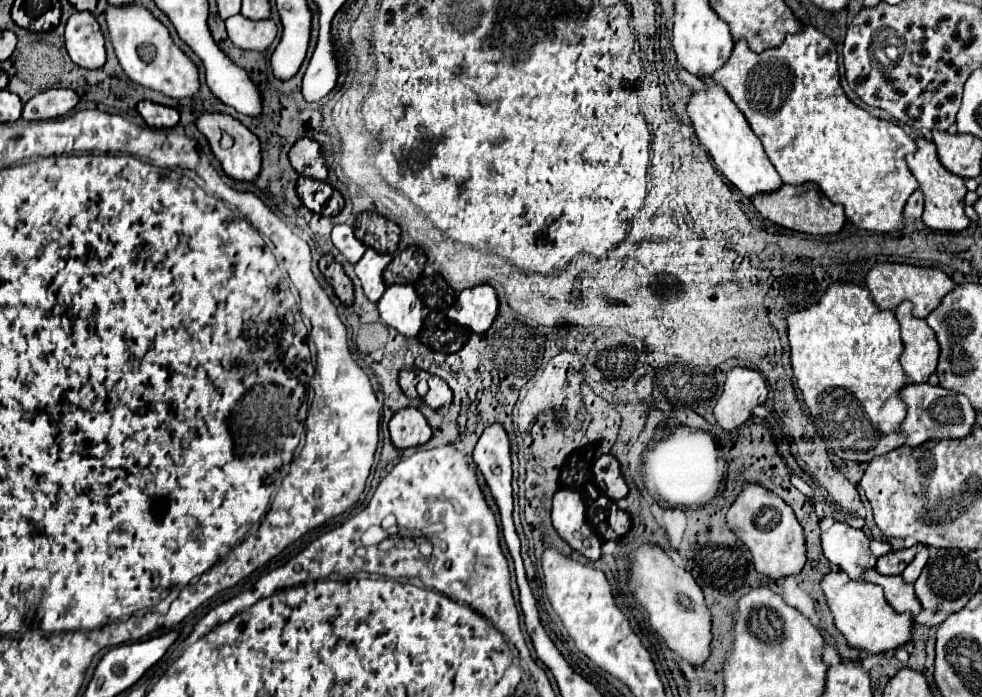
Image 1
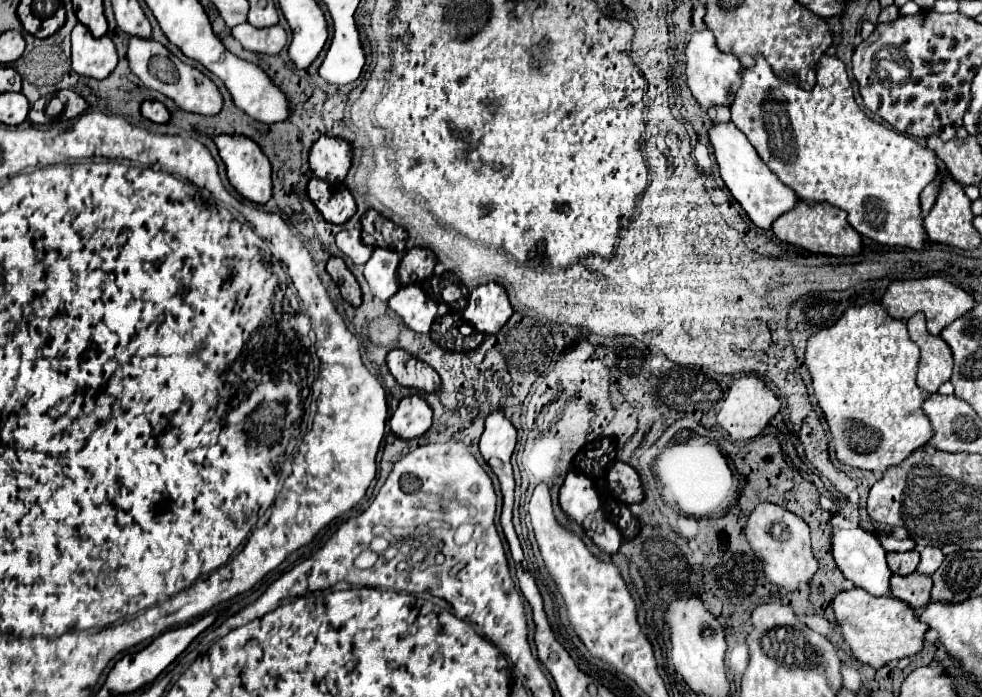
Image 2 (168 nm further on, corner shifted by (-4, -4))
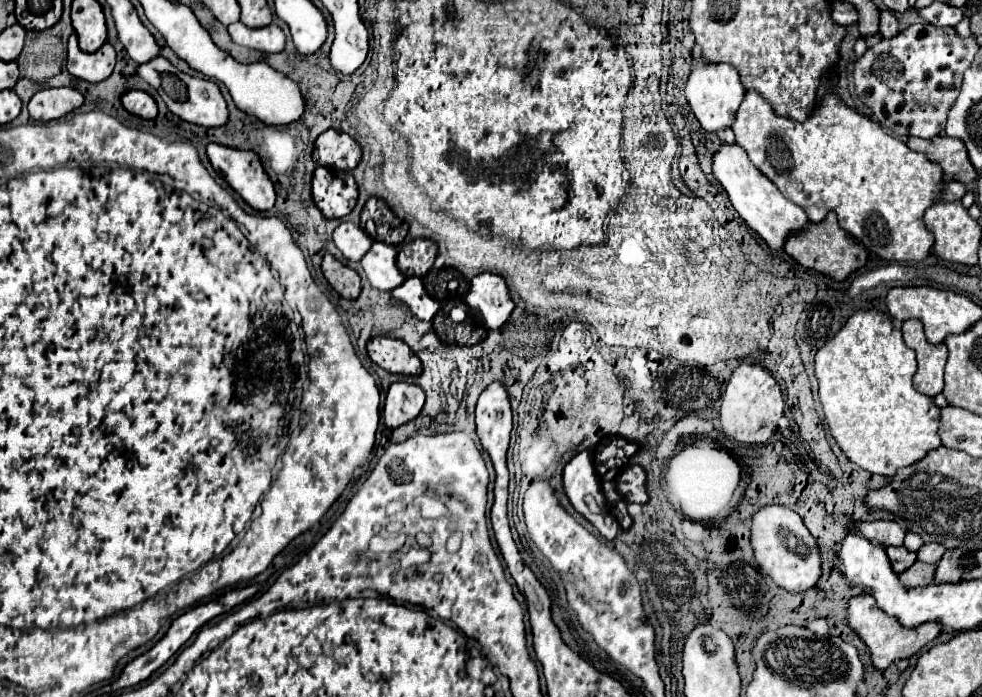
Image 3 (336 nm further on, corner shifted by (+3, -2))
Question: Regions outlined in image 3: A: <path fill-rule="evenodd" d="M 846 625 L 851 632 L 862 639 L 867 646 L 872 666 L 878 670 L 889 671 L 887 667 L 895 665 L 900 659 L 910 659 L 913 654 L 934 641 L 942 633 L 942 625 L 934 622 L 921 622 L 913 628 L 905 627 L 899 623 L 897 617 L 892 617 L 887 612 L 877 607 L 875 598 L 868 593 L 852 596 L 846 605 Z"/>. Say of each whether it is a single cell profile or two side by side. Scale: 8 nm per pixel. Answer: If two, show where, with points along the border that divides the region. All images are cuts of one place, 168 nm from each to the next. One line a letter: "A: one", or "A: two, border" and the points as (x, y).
A: one

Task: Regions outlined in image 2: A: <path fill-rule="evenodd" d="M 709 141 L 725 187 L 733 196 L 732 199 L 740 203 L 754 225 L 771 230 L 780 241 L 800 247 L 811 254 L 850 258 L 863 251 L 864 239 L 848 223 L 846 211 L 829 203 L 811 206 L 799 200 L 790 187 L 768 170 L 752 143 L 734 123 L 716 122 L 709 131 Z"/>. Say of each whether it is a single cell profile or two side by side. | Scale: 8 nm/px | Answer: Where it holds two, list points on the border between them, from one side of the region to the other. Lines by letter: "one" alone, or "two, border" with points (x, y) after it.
A: two, border (798, 199), (792, 208), (781, 214), (772, 223), (771, 229)

